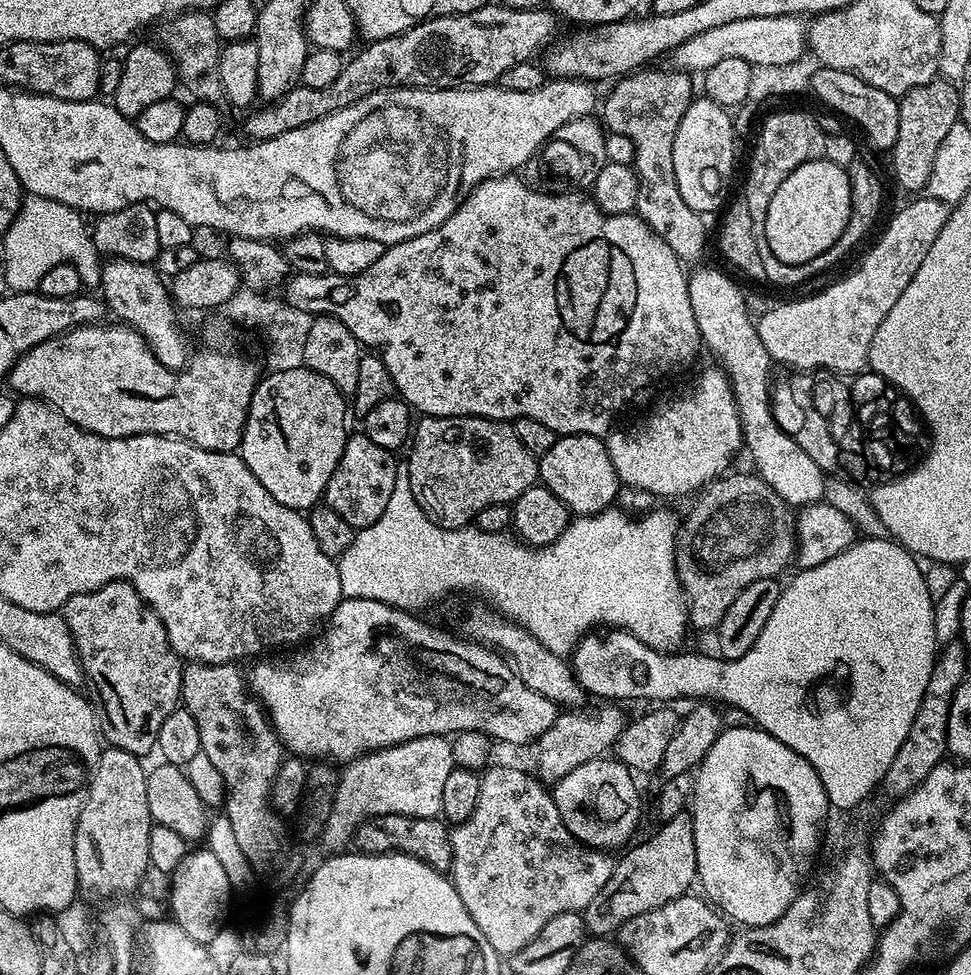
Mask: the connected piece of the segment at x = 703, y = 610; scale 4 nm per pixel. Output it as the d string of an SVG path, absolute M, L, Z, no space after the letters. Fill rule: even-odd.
M755 474L728 475L711 481L695 497L696 505L678 528L676 577L686 593L693 629L716 629L730 602L750 582L779 577L779 572L793 563L796 554L794 516L789 505Z

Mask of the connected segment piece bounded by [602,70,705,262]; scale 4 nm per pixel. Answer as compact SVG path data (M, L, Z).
M640 70L635 74L625 75L623 78L617 79L616 84L612 88L612 93L608 96L608 101L603 101L602 112L604 108L605 116L602 116L603 123L605 125L611 126L615 129L617 133L624 136L630 136L636 143L636 158L634 161L634 167L636 169L637 176L640 177L640 193L638 194L638 202L636 203L636 212L638 213L640 219L645 220L645 222L655 230L664 240L665 244L670 246L670 250L674 250L674 254L681 262L689 262L688 260L696 260L704 252L704 220L705 217L701 213L695 212L690 206L686 206L686 202L682 202L682 194L678 194L678 182L674 178L674 162L672 161L672 143L676 137L676 131L678 126L682 122L682 114L686 114L686 110L692 104L694 99L694 93L692 93L692 80L693 77L689 73L683 70L675 70L676 72L646 72L650 70Z

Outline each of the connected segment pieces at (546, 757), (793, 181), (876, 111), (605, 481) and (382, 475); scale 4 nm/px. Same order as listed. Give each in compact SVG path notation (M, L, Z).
M604 706L597 712L588 712L589 710L564 710L561 711L540 739L535 741L536 748L536 768L539 779L545 785L555 786L570 770L582 766L586 762L603 757L604 752L615 745L617 738L622 734L626 723L626 716L619 712L619 707Z
M808 161L789 174L775 191L766 210L763 243L787 264L810 262L838 238L851 212L851 188L848 173L843 167L828 161Z
M823 66L812 73L810 92L813 92L828 108L833 108L840 116L845 116L852 124L857 124L864 131L864 136L877 148L887 153L898 138L898 110L900 101L897 97L886 94L886 90L878 90L878 86L870 86L870 82L862 82L854 74L846 70L834 70Z
M560 436L546 450L546 454L539 457L539 483L549 488L566 507L569 513L576 516L593 516L595 512L611 509L616 504L616 494L621 488L620 476L614 470L614 462L608 453L607 443L598 436Z
M363 434L349 435L342 450L342 458L338 458L338 466L334 466L330 482L326 482L323 503L338 514L339 518L344 518L354 530L378 522L382 510L386 510L386 502L390 502L390 494L394 494L398 467L396 459L393 453L382 450L382 446L370 442L370 438Z

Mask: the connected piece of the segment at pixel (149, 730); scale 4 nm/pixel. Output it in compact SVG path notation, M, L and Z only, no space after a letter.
M115 580L106 586L102 586L93 592L86 594L74 594L74 598L70 598L64 603L62 615L70 634L72 641L76 647L76 656L80 659L80 668L84 671L84 679L96 691L96 696L100 699L100 704L104 707L104 716L108 719L108 740L107 743L114 748L121 748L130 754L139 756L141 758L147 757L146 754L150 753L156 747L156 739L158 738L158 730L162 730L162 722L166 722L166 718L170 718L170 714L181 703L180 687L183 682L183 672L181 657L176 655L176 651L170 646L168 641L168 631L165 630L164 624L158 618L158 614L150 605L143 600L138 594L138 590L134 590L132 584L127 584L124 580Z

